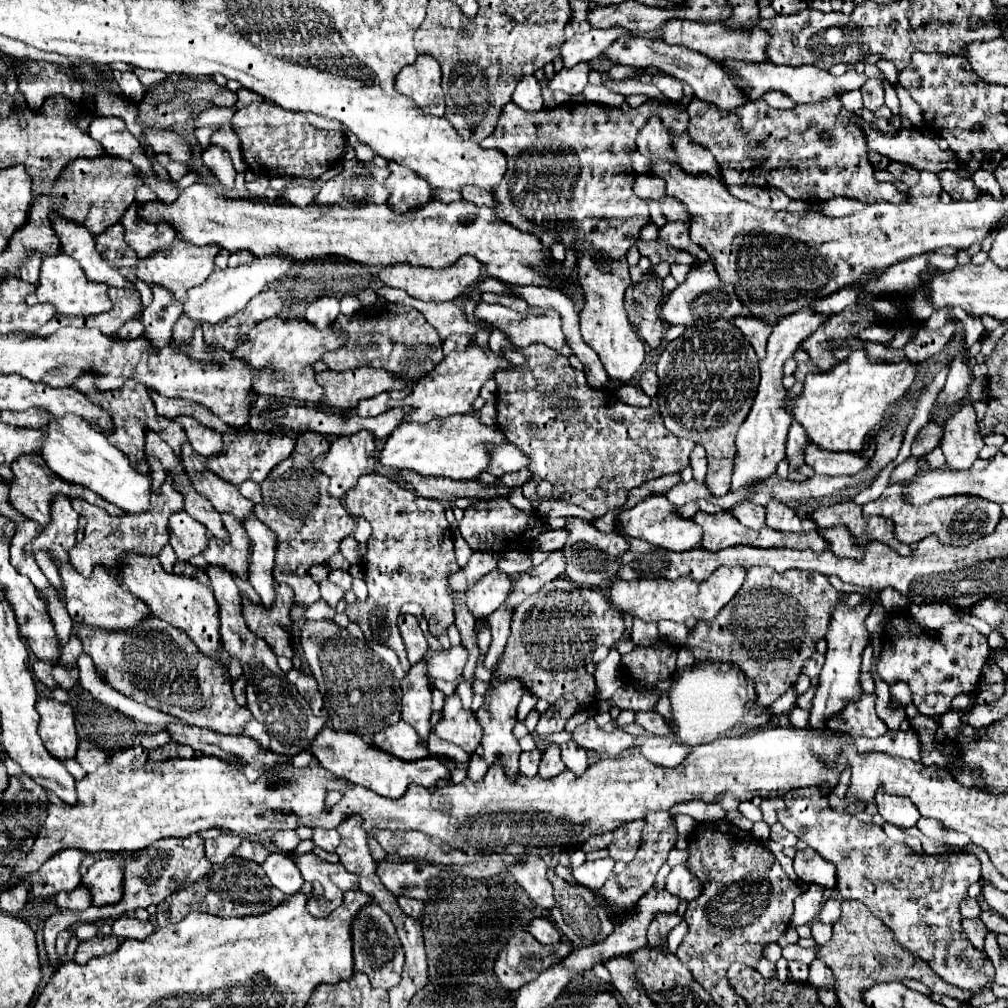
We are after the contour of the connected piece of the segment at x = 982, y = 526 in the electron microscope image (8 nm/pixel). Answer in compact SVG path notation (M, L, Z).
M890 484L882 496L870 504L864 506L864 514L866 516L884 516L896 522L896 538L904 544L916 544L922 538L930 536L930 534L938 534L942 544L954 544L954 546L966 546L970 544L974 538L982 538L982 534L990 534L990 530L994 530L994 526L998 524L998 518L1002 516L1002 510L998 504L994 502L986 502L982 498L974 498L974 496L954 496L954 498L938 498L928 502L926 506L912 506L910 502L904 500L904 488L908 484Z

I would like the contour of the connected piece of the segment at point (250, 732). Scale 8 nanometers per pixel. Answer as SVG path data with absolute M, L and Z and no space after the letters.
M250 720L248 726L242 728L240 736L246 736L246 738L256 740L264 750L270 748L270 736L266 736L266 730L264 730L264 726L262 726L258 720Z

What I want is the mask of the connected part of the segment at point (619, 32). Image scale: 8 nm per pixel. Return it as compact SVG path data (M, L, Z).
M622 26L588 30L586 34L576 34L576 38L566 40L560 56L564 58L564 66L576 66L580 62L590 62L606 52L608 46L626 38L630 32Z

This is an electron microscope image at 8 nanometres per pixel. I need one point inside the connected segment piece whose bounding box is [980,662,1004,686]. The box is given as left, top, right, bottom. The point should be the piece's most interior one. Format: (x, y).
(992, 673)

